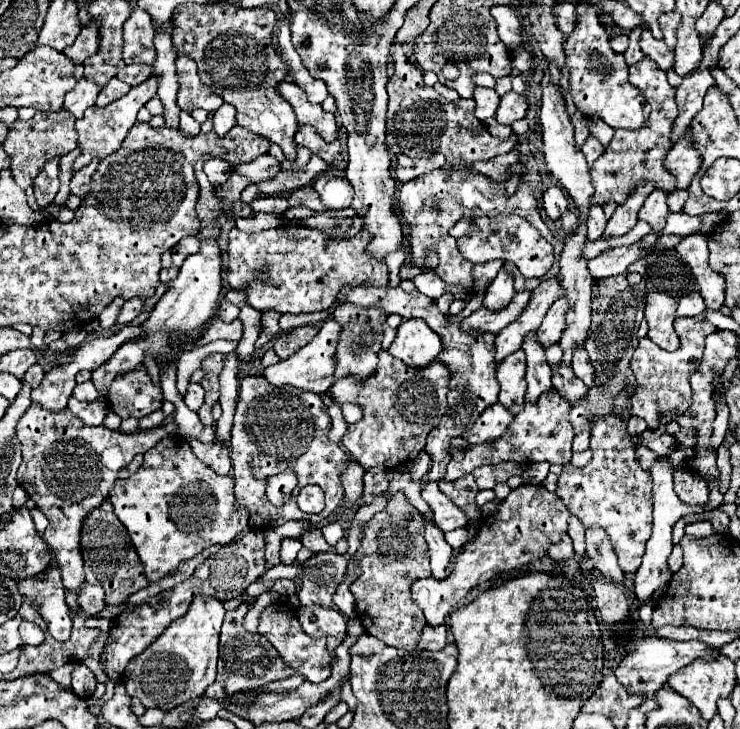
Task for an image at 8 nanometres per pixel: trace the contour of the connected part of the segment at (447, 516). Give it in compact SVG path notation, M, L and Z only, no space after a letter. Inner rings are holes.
M427 481L423 483L421 487L421 497L429 503L431 511L433 511L433 519L435 519L435 525L441 529L441 531L453 531L457 527L465 527L467 525L467 519L465 519L465 513L453 505L451 499L447 499L435 481Z

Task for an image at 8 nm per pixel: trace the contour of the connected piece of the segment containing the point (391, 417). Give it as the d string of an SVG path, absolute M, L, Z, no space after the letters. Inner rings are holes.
M381 349L377 371L365 383L357 385L355 379L345 377L335 381L331 389L331 397L335 401L359 403L365 411L359 423L347 427L341 447L349 451L351 459L363 465L363 469L395 469L413 461L425 447L427 433L431 433L431 429L435 429L435 425L439 425L441 417L447 413L447 385L449 369L439 359L427 365L427 369L407 369L407 365Z

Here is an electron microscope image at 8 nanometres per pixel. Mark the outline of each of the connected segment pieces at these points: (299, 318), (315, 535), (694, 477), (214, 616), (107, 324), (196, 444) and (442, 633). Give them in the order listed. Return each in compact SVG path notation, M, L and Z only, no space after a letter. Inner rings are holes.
M321 311L321 313L313 313L313 315L281 315L279 319L279 329L281 331L289 331L307 323L317 323L317 321L325 321L329 317L329 311Z
M319 527L305 531L303 537L301 537L301 543L303 543L311 553L323 553L323 551L329 551L329 543L323 539Z
M687 469L675 473L675 493L683 503L691 507L705 507L709 501L707 483L697 473L691 473Z
M195 597L189 611L171 623L139 657L129 661L123 671L127 693L139 697L149 707L169 711L189 699L201 697L203 691L215 681L215 667L219 657L219 629L223 623L223 603L215 597Z
M115 297L113 301L111 301L111 305L107 305L105 309L103 309L103 313L99 315L99 325L103 327L103 329L111 329L113 325L115 325L115 321L117 321L117 313L119 313L119 307L125 303L125 299L123 297Z
M197 439L189 441L193 453L205 463L209 465L215 473L219 475L229 475L231 471L231 461L229 461L229 447L221 445L219 441L213 443L201 443Z
M425 625L423 627L423 637L419 641L419 649L429 649L429 651L439 651L447 645L447 627L445 625Z

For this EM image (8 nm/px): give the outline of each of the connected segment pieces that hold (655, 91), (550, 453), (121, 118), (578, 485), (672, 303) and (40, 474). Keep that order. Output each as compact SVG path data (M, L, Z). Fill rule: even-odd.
M643 57L639 63L629 67L629 83L635 85L645 95L653 111L643 129L615 131L615 137L609 143L609 147L591 167L591 183L595 187L595 193L591 195L591 205L605 205L609 201L623 205L623 201L635 191L635 185L641 185L643 181L651 181L655 189L667 193L675 191L675 177L665 167L665 155L671 149L671 129L679 113L675 103L675 87L667 83L665 71L661 71L649 57Z
M549 389L539 397L537 403L525 401L525 409L511 421L507 433L503 439L489 443L489 445L471 445L467 449L453 449L451 447L451 461L447 465L447 471L443 475L443 481L457 481L459 477L469 475L473 469L485 465L485 463L499 463L499 461L515 461L515 463L537 463L537 461L549 461L549 463L569 463L571 461L571 441L573 441L573 427L569 423L569 411L571 405L555 393L555 389Z
M153 73L153 75L151 75L147 81L143 81L141 85L131 87L131 91L129 91L127 95L123 95L119 101L113 101L113 103L107 105L107 107L89 107L89 109L85 111L85 115L83 115L81 119L77 119L75 129L77 129L77 133L79 133L81 155L79 155L79 159L73 163L73 171L77 171L77 169L81 169L83 165L87 165L93 157L103 159L103 157L115 153L115 151L121 147L121 143L123 143L127 131L131 129L131 125L135 125L137 111L139 111L151 97L155 97L157 85L159 85L159 75Z
M591 415L593 459L583 469L565 465L555 491L585 527L603 527L607 531L625 573L639 569L647 537L651 537L651 473L641 467L635 447L625 431L625 421L615 415Z
M651 291L647 295L647 307L645 307L645 319L649 323L647 337L667 351L675 351L679 347L679 337L673 329L675 309L677 301L671 295L659 291Z
M31 405L19 419L17 437L21 441L23 461L17 469L17 483L49 519L49 527L45 529L43 537L49 549L55 553L67 591L79 593L85 583L83 557L79 549L79 533L85 515L105 501L113 483L117 481L117 473L129 465L137 453L147 453L157 441L175 433L177 425L167 423L151 431L125 435L103 425L89 427L69 409L47 413L39 405Z

